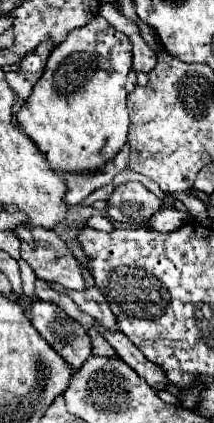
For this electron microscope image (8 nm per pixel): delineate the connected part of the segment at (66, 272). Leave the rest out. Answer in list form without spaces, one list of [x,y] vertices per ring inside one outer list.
[[[36,227],[36,247],[22,243],[20,255],[40,279],[56,281],[66,289],[82,291],[86,287],[80,273],[80,263],[54,231]]]

